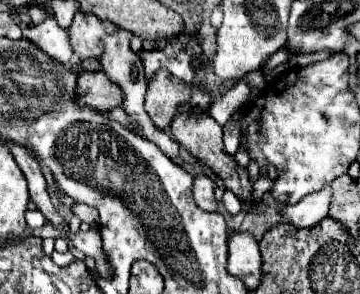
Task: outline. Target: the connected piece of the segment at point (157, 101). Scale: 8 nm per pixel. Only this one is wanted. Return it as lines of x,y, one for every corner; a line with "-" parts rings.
158,70
152,78
152,82
148,84
148,92
146,92
146,112
160,130
170,128
170,120
176,112
190,110
192,106
200,106
202,110
208,110
210,102
212,102
212,94
210,94
208,88
190,86
190,84
178,80
178,78
172,78
172,74
168,74
168,70

